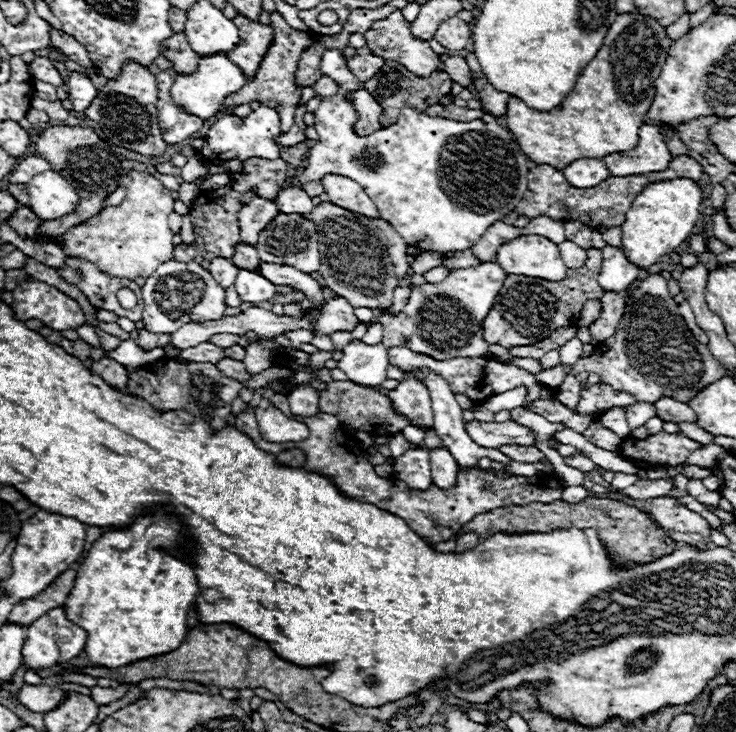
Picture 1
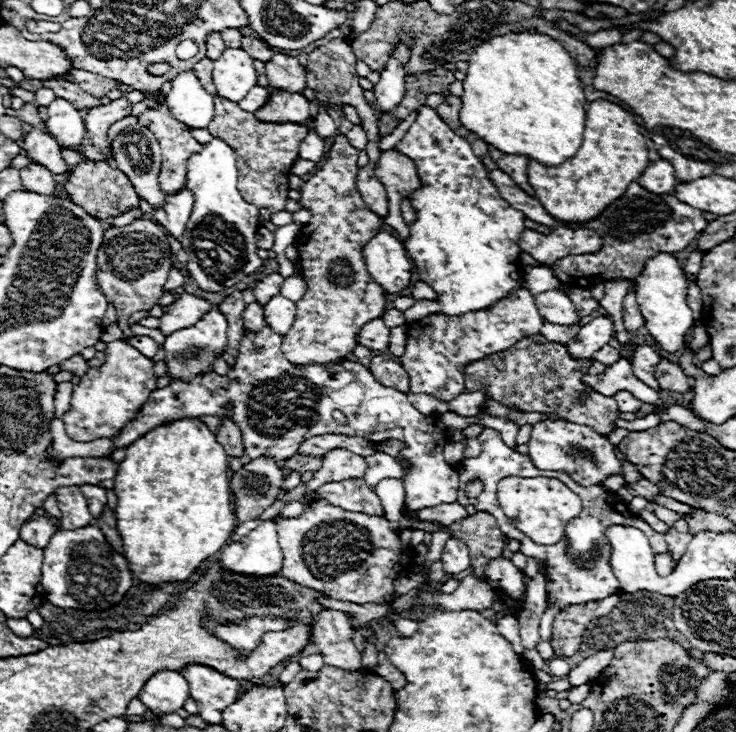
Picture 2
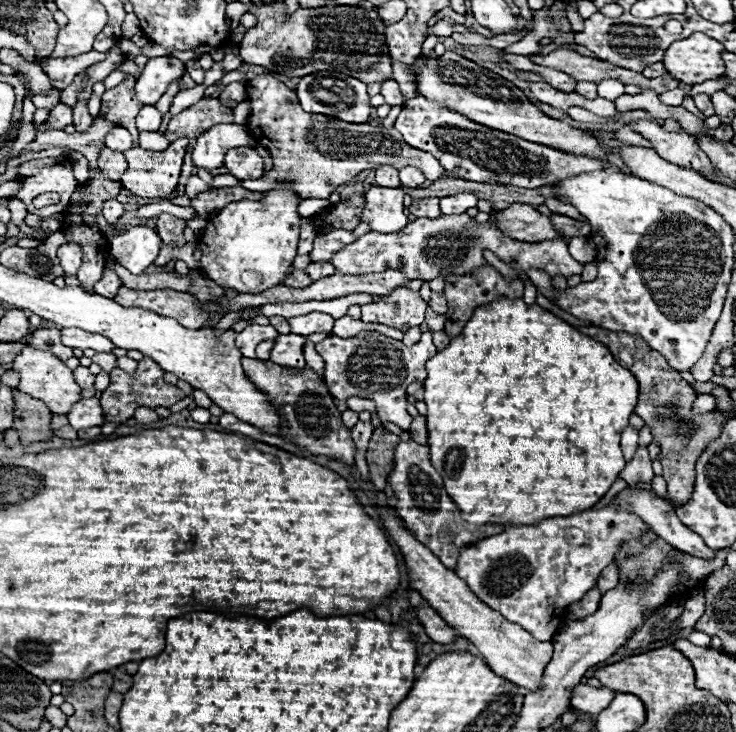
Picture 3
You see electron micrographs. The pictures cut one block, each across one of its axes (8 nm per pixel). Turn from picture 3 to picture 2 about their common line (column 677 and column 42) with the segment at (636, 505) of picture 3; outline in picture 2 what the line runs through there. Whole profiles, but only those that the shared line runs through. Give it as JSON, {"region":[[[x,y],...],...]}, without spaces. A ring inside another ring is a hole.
{"region":[[[30,516],[30,520],[22,524],[20,538],[36,548],[46,548],[46,544],[50,542],[54,532],[56,532],[56,528],[52,528],[52,522],[48,518]]]}

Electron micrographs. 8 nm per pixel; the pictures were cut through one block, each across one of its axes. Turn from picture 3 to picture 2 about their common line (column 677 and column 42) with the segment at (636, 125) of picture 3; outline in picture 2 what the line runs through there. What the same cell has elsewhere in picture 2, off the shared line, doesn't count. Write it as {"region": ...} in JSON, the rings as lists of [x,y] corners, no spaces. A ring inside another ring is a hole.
{"region":[[[32,128],[24,136],[22,148],[28,152],[28,156],[30,156],[32,162],[44,164],[52,174],[60,174],[60,172],[66,172],[70,168],[62,160],[60,146],[56,144],[56,140],[52,136],[48,136],[48,134],[44,134],[40,128]]]}

